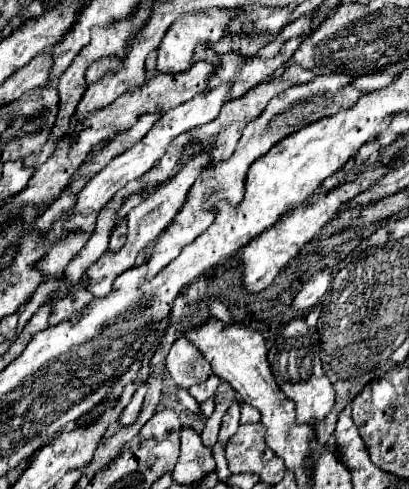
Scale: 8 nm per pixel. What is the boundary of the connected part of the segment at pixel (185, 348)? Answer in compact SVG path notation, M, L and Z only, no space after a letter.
M179 337L169 349L167 369L175 383L183 389L197 385L211 375L211 365L207 365L205 357L187 337Z

